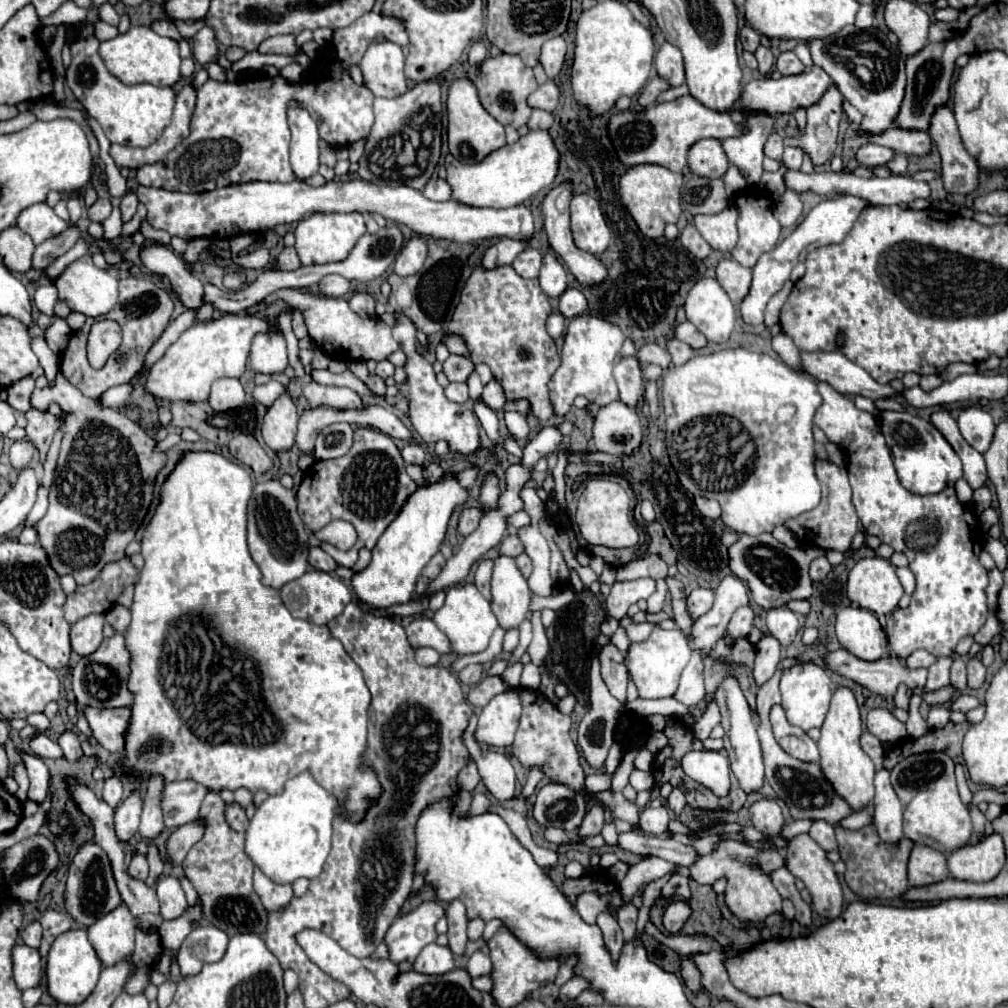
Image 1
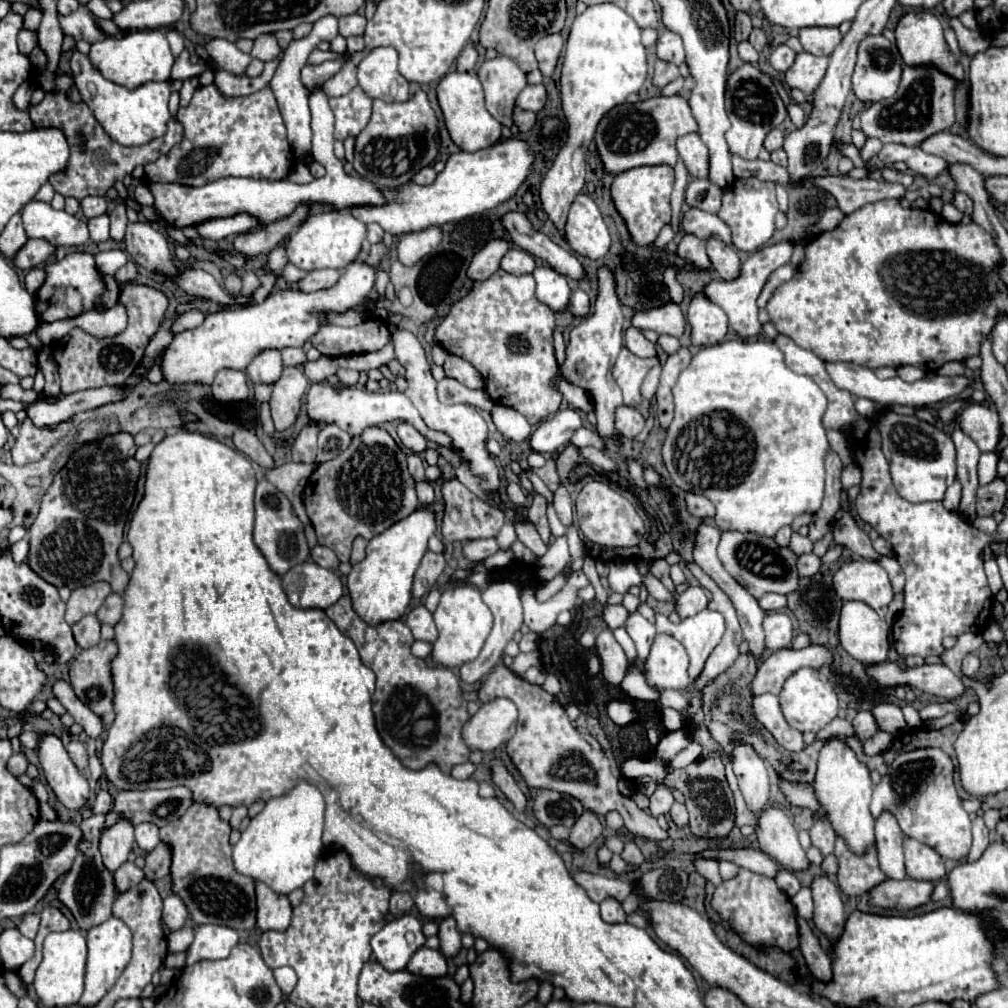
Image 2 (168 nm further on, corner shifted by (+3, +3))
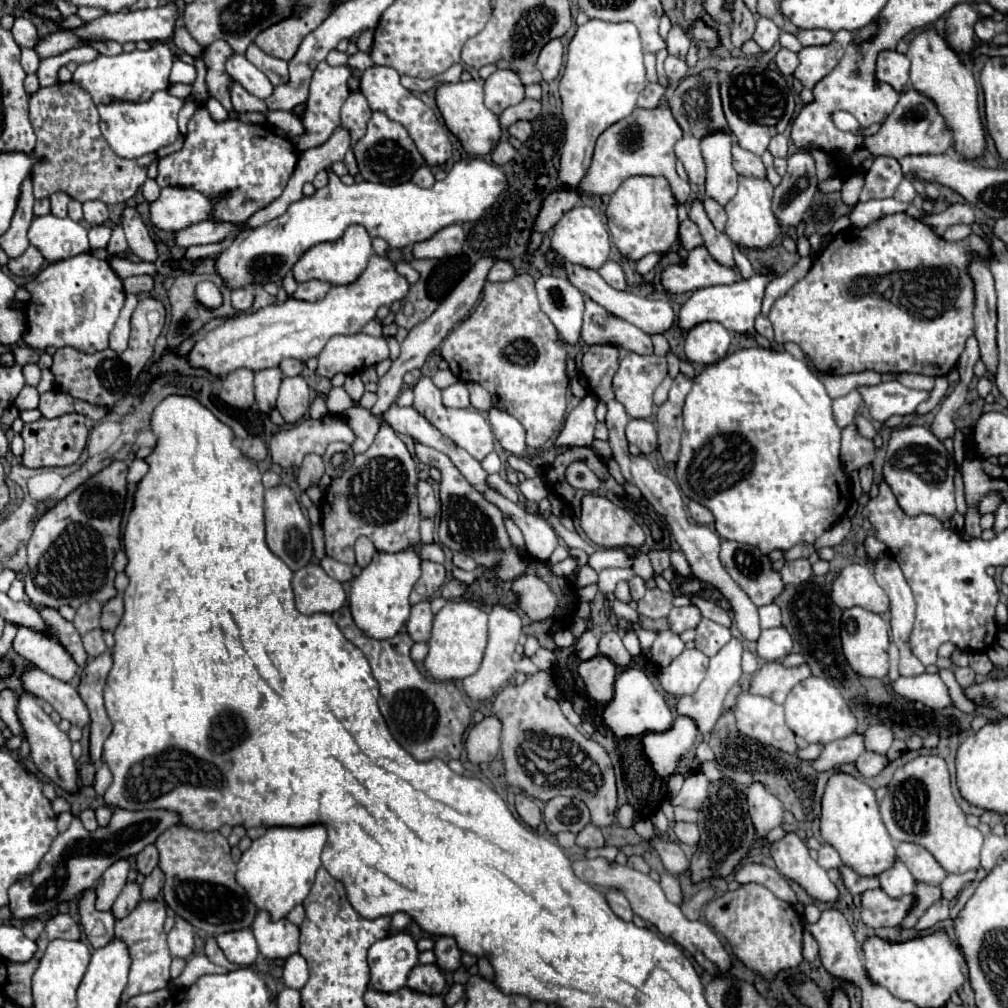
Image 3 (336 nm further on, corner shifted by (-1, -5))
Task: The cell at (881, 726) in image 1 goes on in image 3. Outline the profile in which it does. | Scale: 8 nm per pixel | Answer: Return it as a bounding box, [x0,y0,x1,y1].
[810,733,864,773]

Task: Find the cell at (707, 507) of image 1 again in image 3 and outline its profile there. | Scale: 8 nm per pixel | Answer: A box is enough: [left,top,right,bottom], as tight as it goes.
[688,501,714,525]

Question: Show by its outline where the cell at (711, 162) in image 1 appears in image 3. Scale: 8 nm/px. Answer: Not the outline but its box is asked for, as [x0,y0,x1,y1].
[674,135,706,187]

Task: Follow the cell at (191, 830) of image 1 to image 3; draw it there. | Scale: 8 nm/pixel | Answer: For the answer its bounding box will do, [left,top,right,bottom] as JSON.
[140,867,164,901]

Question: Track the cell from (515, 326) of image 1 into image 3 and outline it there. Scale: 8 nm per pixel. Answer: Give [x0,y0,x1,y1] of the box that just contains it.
[442,273,568,447]

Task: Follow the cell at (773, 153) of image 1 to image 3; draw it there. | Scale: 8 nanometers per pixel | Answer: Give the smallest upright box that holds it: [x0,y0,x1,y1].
[768,135,788,157]

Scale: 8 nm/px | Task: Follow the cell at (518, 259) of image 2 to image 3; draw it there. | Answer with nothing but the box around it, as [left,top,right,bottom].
[488,261,516,281]

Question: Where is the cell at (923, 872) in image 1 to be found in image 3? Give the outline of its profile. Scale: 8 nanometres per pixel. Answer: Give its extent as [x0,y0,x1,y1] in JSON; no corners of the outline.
[896,843,946,885]

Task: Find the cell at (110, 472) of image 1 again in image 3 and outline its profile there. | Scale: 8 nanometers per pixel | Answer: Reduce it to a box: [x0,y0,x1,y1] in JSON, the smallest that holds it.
[24,461,128,609]

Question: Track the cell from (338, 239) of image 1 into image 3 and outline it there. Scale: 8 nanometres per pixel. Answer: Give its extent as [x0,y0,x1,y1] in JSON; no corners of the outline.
[292,225,374,285]

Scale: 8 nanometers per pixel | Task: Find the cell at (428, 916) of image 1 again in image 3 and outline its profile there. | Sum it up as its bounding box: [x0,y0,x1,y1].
[368,933,418,993]

